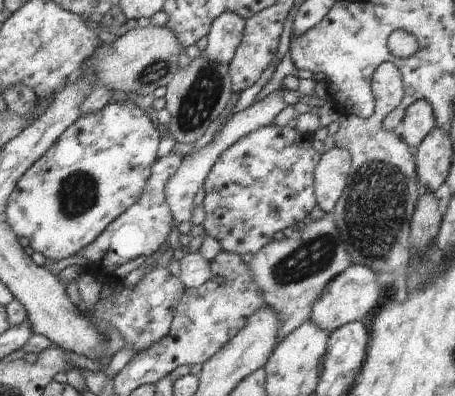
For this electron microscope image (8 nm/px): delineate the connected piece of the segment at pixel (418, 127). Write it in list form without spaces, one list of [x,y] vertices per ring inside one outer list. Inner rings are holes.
[[[418,100],[408,106],[403,120],[396,126],[394,132],[397,138],[403,138],[403,142],[415,150],[433,127],[435,127],[433,110],[429,102]]]

